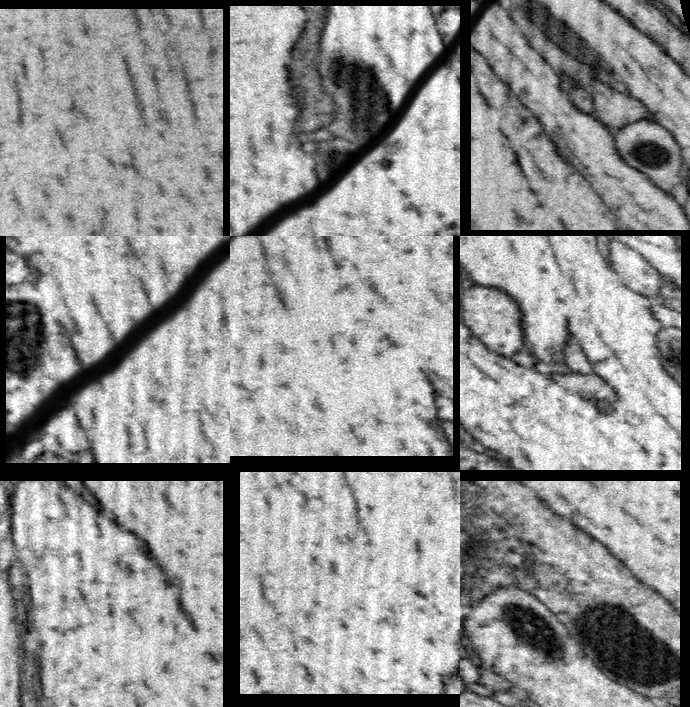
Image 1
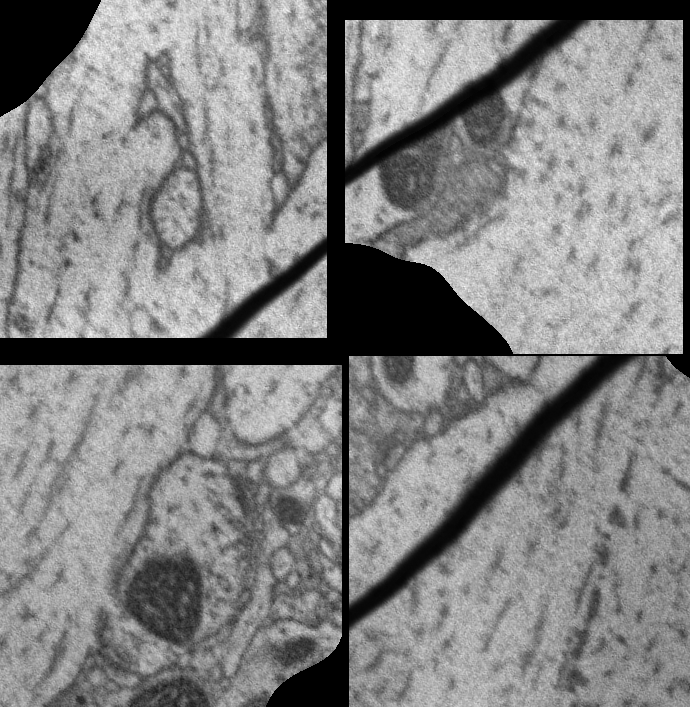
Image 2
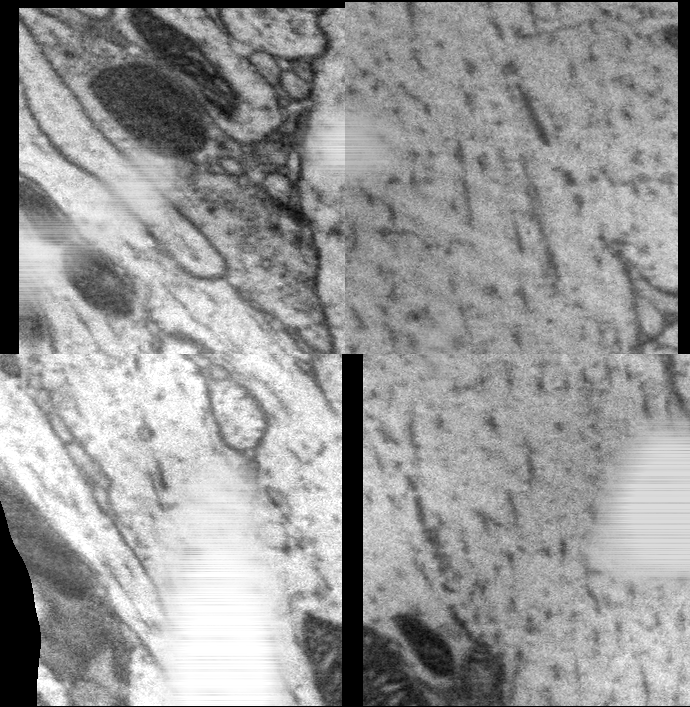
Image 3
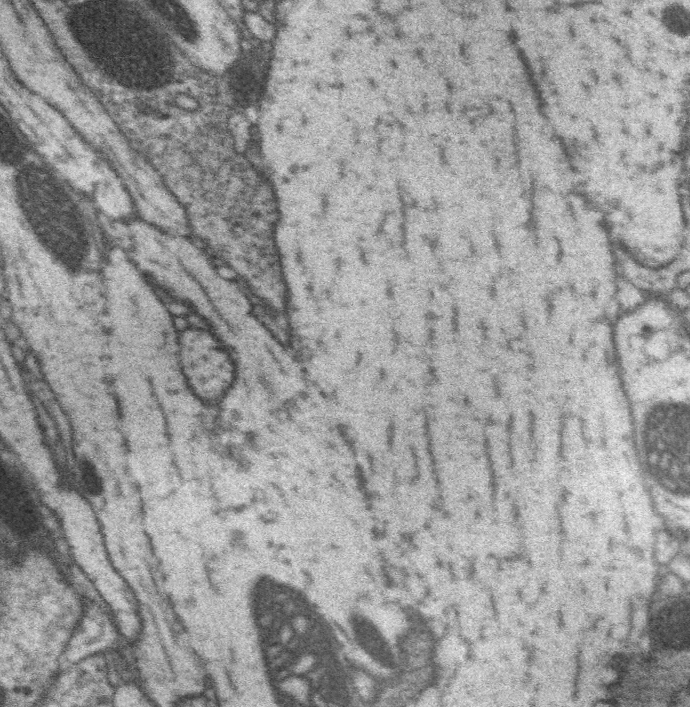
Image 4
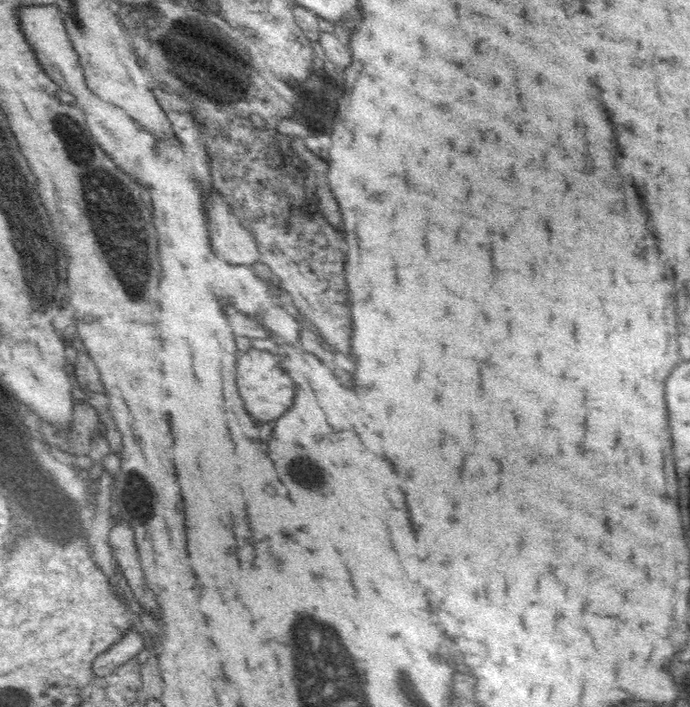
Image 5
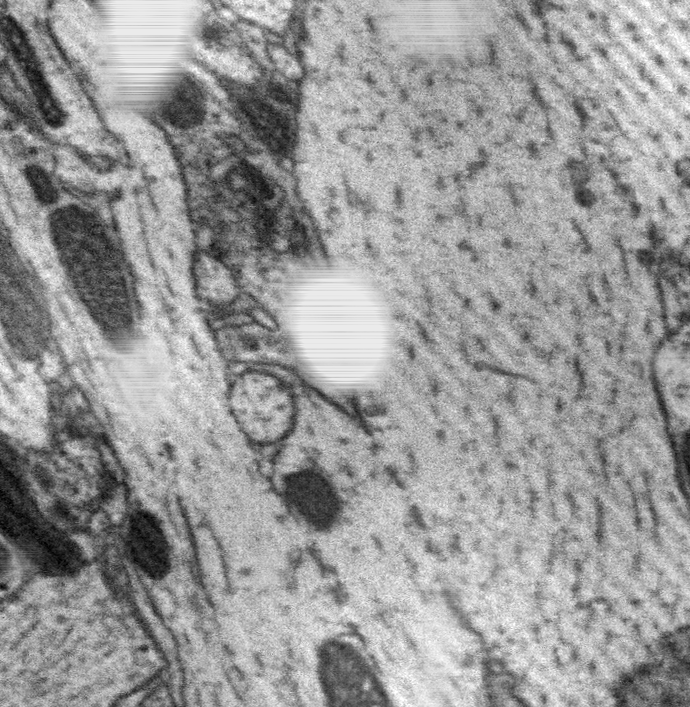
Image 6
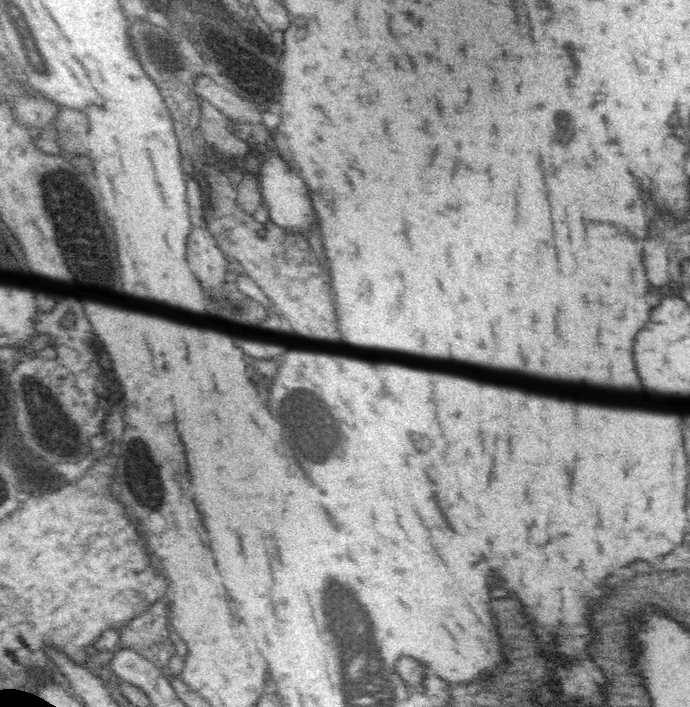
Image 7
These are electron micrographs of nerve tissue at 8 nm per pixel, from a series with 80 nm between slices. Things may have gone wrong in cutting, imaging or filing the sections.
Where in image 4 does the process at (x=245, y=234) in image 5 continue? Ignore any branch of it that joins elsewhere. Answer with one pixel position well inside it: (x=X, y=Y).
(x=32, y=53)

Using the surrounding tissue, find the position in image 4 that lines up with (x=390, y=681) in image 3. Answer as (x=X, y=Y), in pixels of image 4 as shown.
(x=300, y=636)

